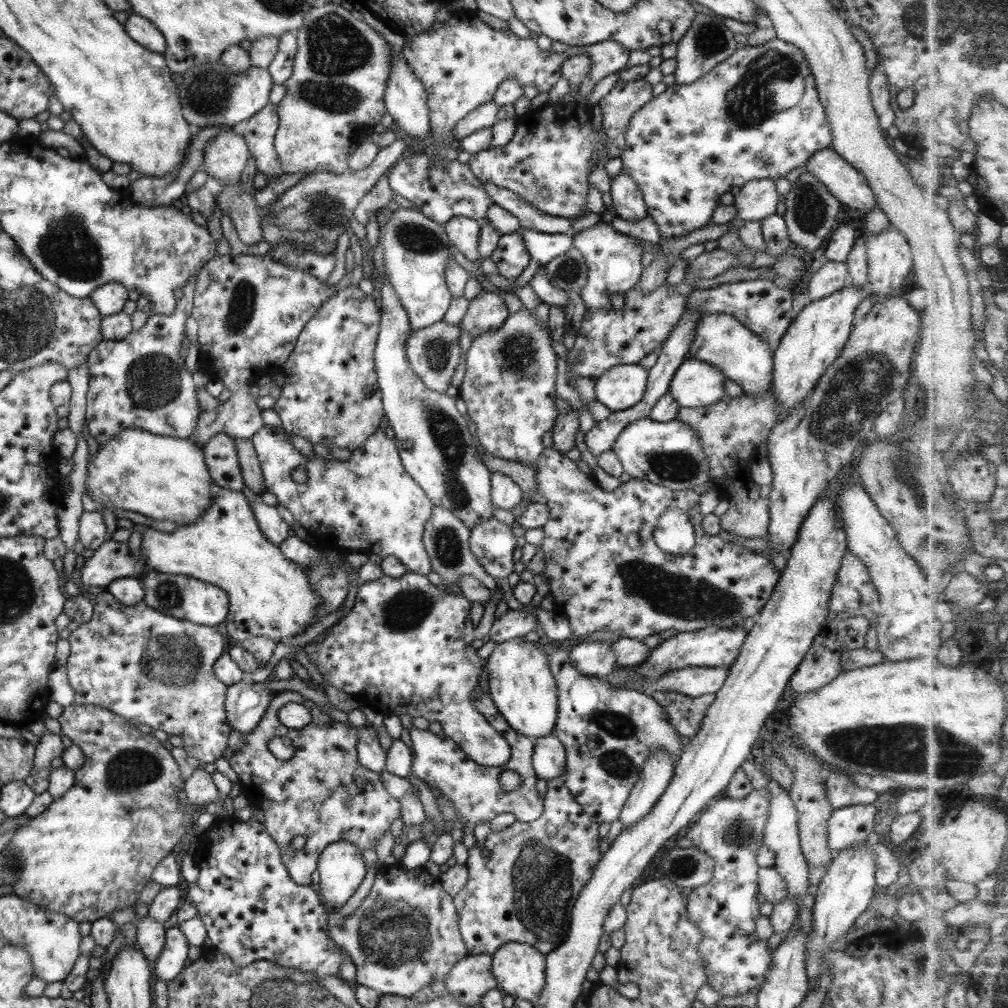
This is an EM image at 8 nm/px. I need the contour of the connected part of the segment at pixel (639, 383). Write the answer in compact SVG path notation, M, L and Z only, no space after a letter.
M618 364L601 373L595 380L595 399L603 404L610 412L617 412L632 408L641 401L646 388L647 371L638 364Z

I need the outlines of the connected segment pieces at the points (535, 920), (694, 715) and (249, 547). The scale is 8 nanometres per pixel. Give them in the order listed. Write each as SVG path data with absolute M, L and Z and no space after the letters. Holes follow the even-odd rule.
M562 776L555 777L554 779L546 782L545 795L542 798L543 810L541 816L537 820L530 823L521 823L515 821L504 829L491 830L486 834L482 845L473 845L468 848L468 855L464 862L465 867L469 874L465 886L461 888L458 894L452 898L453 906L455 906L455 912L457 912L457 920L459 927L459 934L462 938L462 942L465 944L468 955L493 955L497 948L506 943L518 943L527 944L534 950L537 950L541 955L545 956L549 952L553 951L553 948L557 948L563 940L565 940L566 933L569 932L569 916L573 910L573 904L579 896L581 888L589 882L593 868L600 859L600 853L597 849L600 837L597 835L596 822L593 822L584 812L581 810L580 804L577 804L576 800L573 800L571 793L565 786L564 779ZM482 850L488 850L490 852L489 857L485 858L482 855Z
M641 690L643 694L652 698L665 713L667 722L681 736L690 738L699 728L704 710L713 702L714 694L702 694L695 698L685 696L675 691Z
M220 488L212 496L210 507L193 524L177 527L174 532L163 533L147 528L141 534L140 550L146 565L154 571L193 577L225 592L228 611L224 622L230 644L239 644L250 636L264 636L276 642L289 640L310 626L318 604L322 603L314 591L311 566L300 567L300 564L287 560L278 546L265 539L247 499L239 491Z

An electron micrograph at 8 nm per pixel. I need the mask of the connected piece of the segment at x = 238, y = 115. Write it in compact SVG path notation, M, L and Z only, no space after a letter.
M217 60L213 63L203 63L188 68L181 76L181 83L176 87L178 88L182 117L194 130L202 126L218 124L233 127L242 121L246 121L254 114L257 114L269 102L267 96L271 92L271 86L273 86L273 83L268 69L250 66L245 69L245 72L228 72L220 60Z

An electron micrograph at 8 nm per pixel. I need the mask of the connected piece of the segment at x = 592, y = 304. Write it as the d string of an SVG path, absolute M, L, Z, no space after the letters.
M600 215L596 224L573 234L572 247L581 253L587 267L585 284L578 290L587 309L609 310L611 308L609 296L622 295L635 286L643 270L641 268L642 248L634 243L634 238L617 232L610 225L607 215Z

